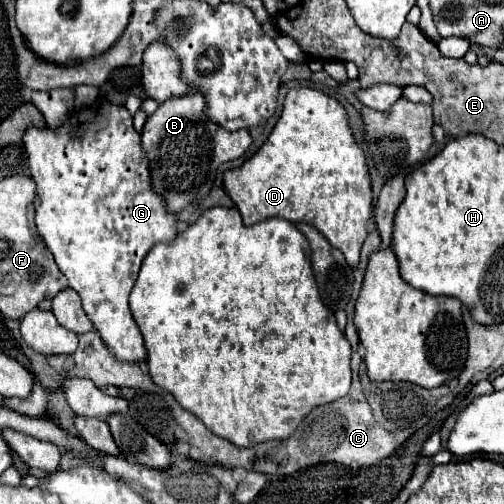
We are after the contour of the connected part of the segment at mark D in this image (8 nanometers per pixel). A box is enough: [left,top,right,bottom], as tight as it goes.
[224,89,372,265]

